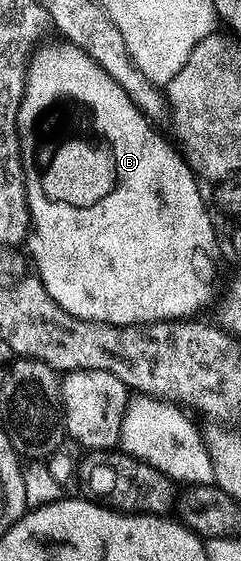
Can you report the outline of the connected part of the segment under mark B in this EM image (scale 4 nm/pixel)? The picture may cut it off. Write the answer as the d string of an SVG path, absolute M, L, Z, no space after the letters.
M58 42L51 48L41 47L30 59L26 90L18 112L18 139L22 141L22 158L26 165L26 197L30 206L32 235L29 237L29 255L46 292L64 311L81 320L101 324L155 324L161 320L185 320L197 317L214 300L214 287L218 284L218 236L214 233L214 220L206 209L206 200L198 189L199 177L188 163L187 157L177 152L147 116L124 94L120 82L104 70L84 50L69 42Z

